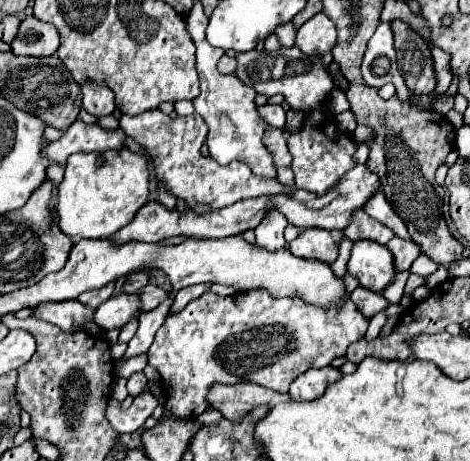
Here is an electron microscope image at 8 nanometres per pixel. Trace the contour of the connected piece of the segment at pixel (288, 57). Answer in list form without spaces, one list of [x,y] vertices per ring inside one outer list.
[[[280,47],[276,51],[248,51],[236,53],[236,77],[262,93],[266,97],[284,95],[286,103],[294,109],[306,111],[306,121],[302,131],[288,137],[288,149],[292,155],[292,171],[296,177],[296,189],[306,189],[312,193],[326,193],[336,181],[354,167],[354,153],[356,145],[348,141],[348,145],[340,145],[342,133],[336,129],[332,113],[326,109],[328,93],[332,91],[334,83],[322,63],[314,57],[308,57],[298,47]]]

